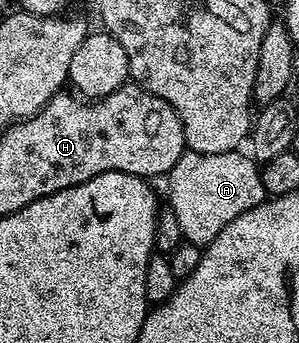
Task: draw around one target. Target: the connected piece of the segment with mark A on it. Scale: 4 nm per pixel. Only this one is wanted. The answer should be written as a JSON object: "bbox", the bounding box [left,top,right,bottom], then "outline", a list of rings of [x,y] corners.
{"bbox":[166,151,266,247],"outline":[[[185,151],[178,159],[178,163],[174,163],[172,170],[166,174],[166,182],[168,181],[166,205],[167,208],[172,209],[175,218],[178,219],[183,240],[201,247],[209,245],[218,235],[218,231],[222,231],[222,227],[238,219],[238,215],[262,204],[266,200],[266,194],[260,171],[261,166],[244,151],[219,153],[218,155],[202,155]]]}

